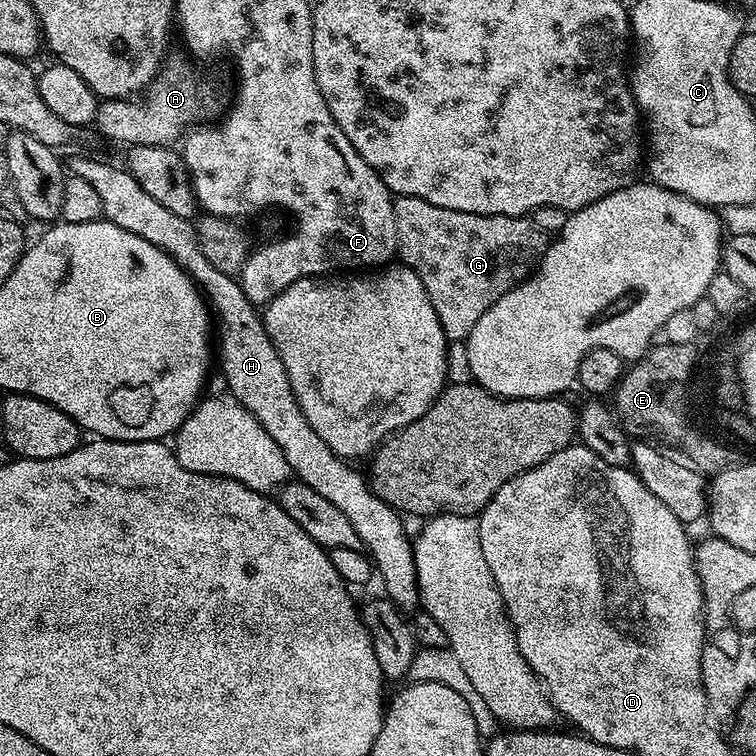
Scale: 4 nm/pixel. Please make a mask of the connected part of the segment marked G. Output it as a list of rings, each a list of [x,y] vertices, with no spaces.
[[[396,196],[392,205],[399,259],[404,259],[401,261],[422,278],[422,286],[426,286],[426,294],[430,294],[434,314],[438,314],[438,322],[442,322],[442,330],[449,341],[467,341],[478,318],[482,318],[482,314],[486,314],[502,294],[528,279],[544,256],[545,233],[538,231],[531,219],[523,216],[483,216],[462,210],[446,210],[413,196]]]

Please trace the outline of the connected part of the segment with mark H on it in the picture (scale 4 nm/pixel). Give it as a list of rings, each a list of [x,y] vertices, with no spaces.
[[[76,156],[72,161],[67,161],[66,168],[71,175],[82,178],[86,182],[90,182],[90,186],[94,186],[94,191],[102,202],[103,219],[114,222],[114,226],[122,226],[122,230],[130,230],[130,234],[138,234],[138,238],[146,238],[146,242],[154,242],[154,246],[158,246],[166,254],[170,254],[174,258],[174,262],[178,262],[180,269],[188,273],[188,277],[202,289],[205,297],[211,300],[212,296],[213,301],[211,300],[211,303],[214,308],[214,303],[216,303],[216,308],[220,311],[220,352],[218,348],[220,368],[218,368],[218,372],[219,375],[226,378],[228,392],[235,400],[242,402],[242,406],[246,406],[246,410],[250,410],[250,414],[254,414],[254,418],[258,418],[262,430],[266,430],[266,434],[270,434],[270,438],[274,438],[274,442],[278,442],[282,454],[286,454],[286,462],[291,475],[299,483],[310,486],[310,490],[318,490],[318,494],[322,494],[322,498],[334,502],[334,506],[338,506],[338,510],[342,510],[342,514],[346,514],[350,526],[354,526],[354,530],[362,538],[364,548],[378,573],[379,579],[380,576],[384,579],[383,595],[401,610],[417,607],[420,604],[420,587],[418,586],[418,574],[416,573],[414,550],[412,549],[414,540],[411,535],[408,537],[408,532],[404,529],[405,517],[395,508],[391,508],[380,496],[377,496],[372,491],[369,481],[365,477],[363,480],[352,469],[355,467],[343,456],[334,454],[334,450],[330,450],[330,446],[326,446],[326,442],[322,442],[322,438],[318,438],[314,426],[310,426],[310,422],[306,422],[306,414],[302,414],[302,406],[298,406],[298,398],[290,386],[286,366],[282,366],[282,358],[278,354],[278,350],[274,350],[274,342],[270,342],[270,338],[266,334],[263,315],[258,311],[257,305],[252,304],[250,298],[246,298],[239,279],[236,276],[222,273],[206,258],[205,254],[202,254],[202,247],[196,237],[195,223],[186,218],[178,218],[178,214],[166,210],[166,206],[162,206],[162,202],[150,198],[150,194],[146,194],[146,190],[142,190],[142,186],[138,186],[138,182],[128,172],[127,167],[120,165],[119,168],[116,164],[106,164],[104,161],[94,160],[90,156]]]

